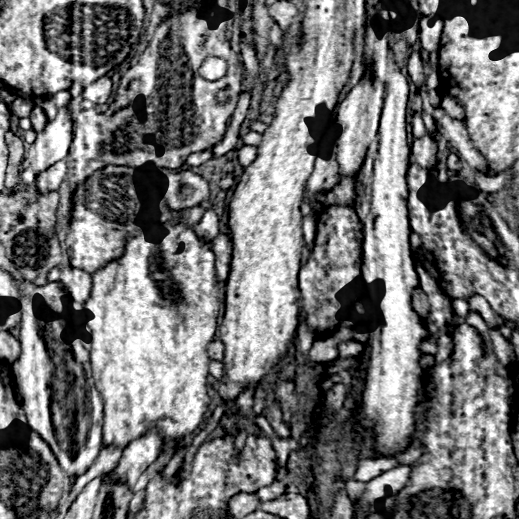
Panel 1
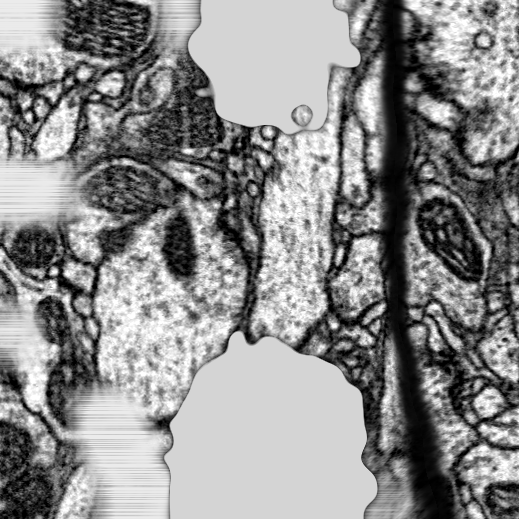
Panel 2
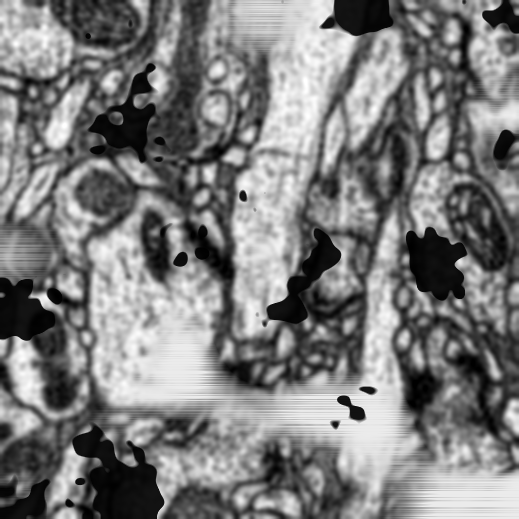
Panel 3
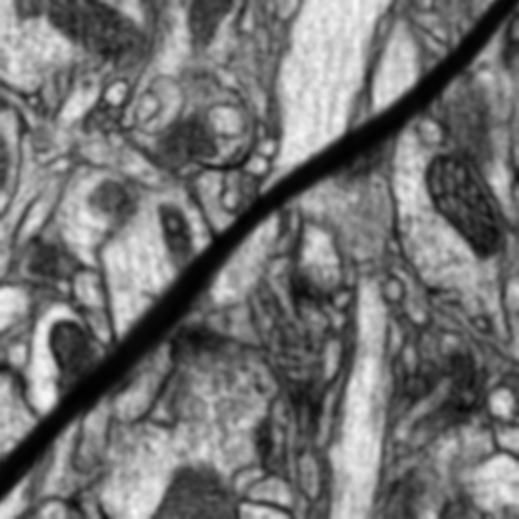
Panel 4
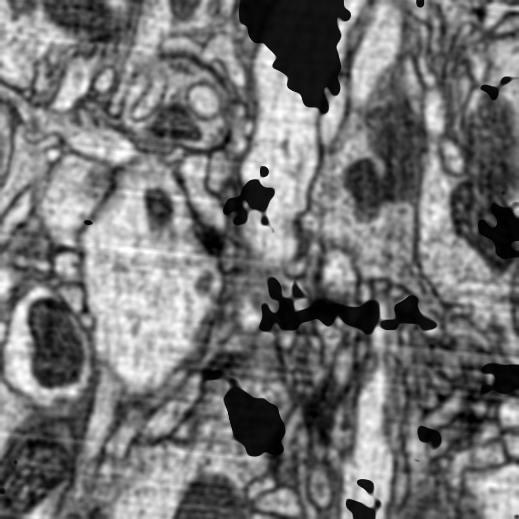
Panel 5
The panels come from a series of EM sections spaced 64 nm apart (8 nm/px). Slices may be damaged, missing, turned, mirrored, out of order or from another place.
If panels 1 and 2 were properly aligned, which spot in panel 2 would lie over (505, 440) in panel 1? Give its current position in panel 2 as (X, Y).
(450, 410)

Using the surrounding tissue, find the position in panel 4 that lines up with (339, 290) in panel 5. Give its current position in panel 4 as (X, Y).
(322, 273)

